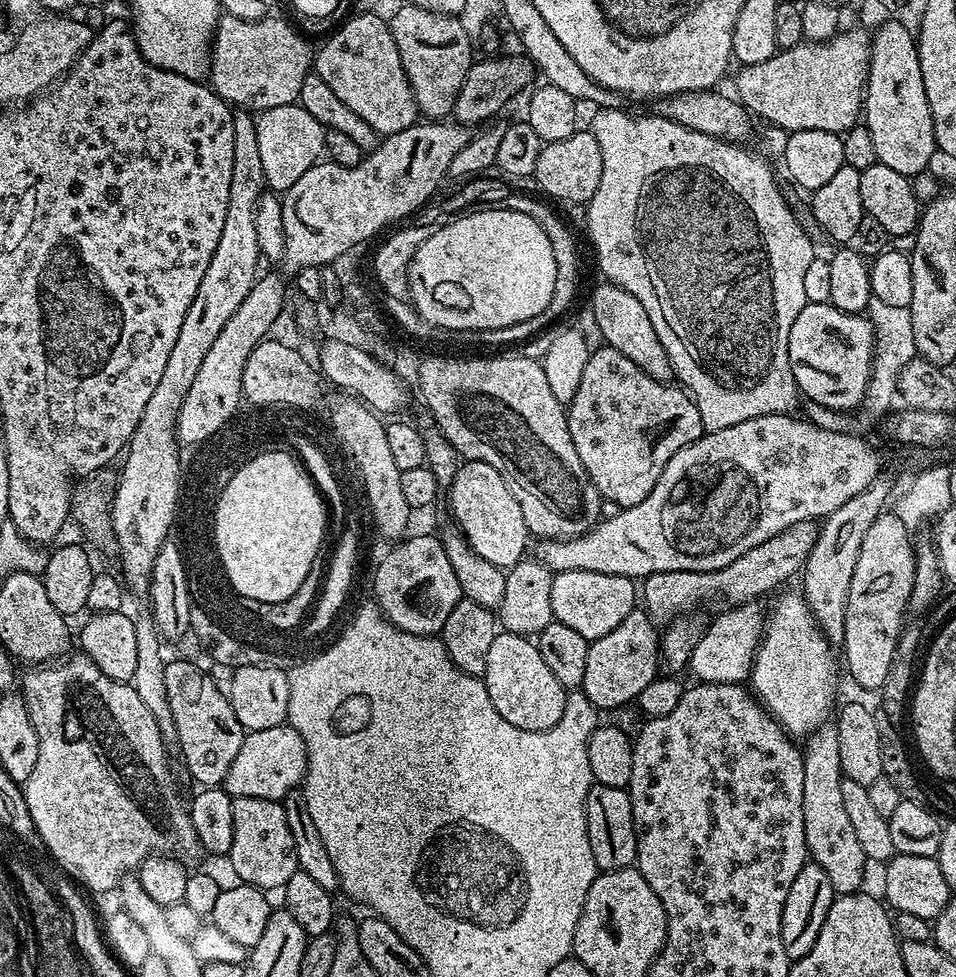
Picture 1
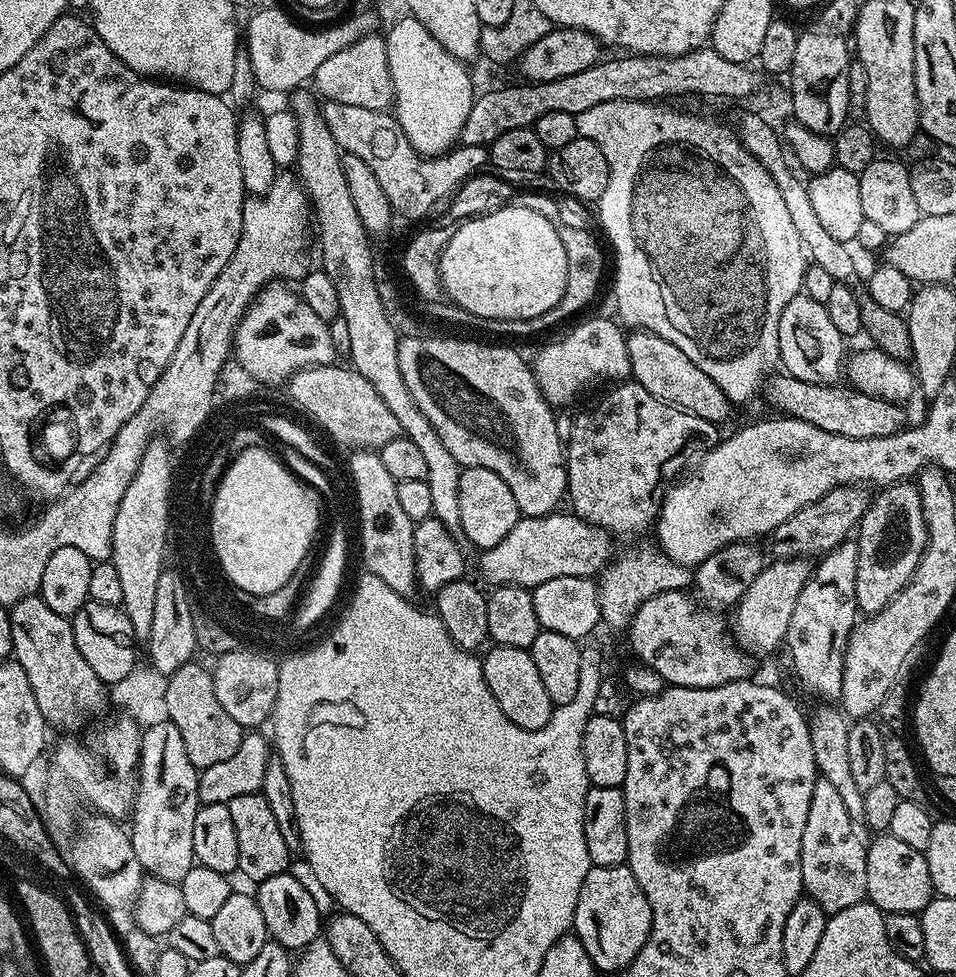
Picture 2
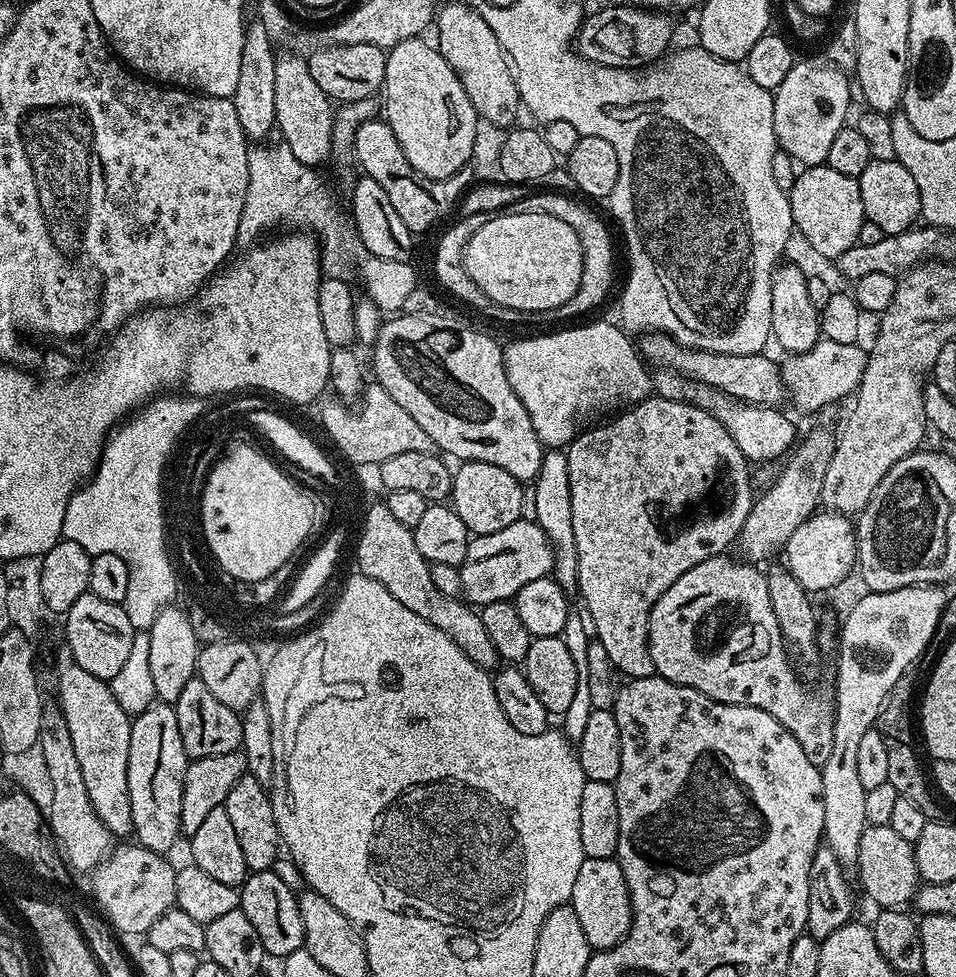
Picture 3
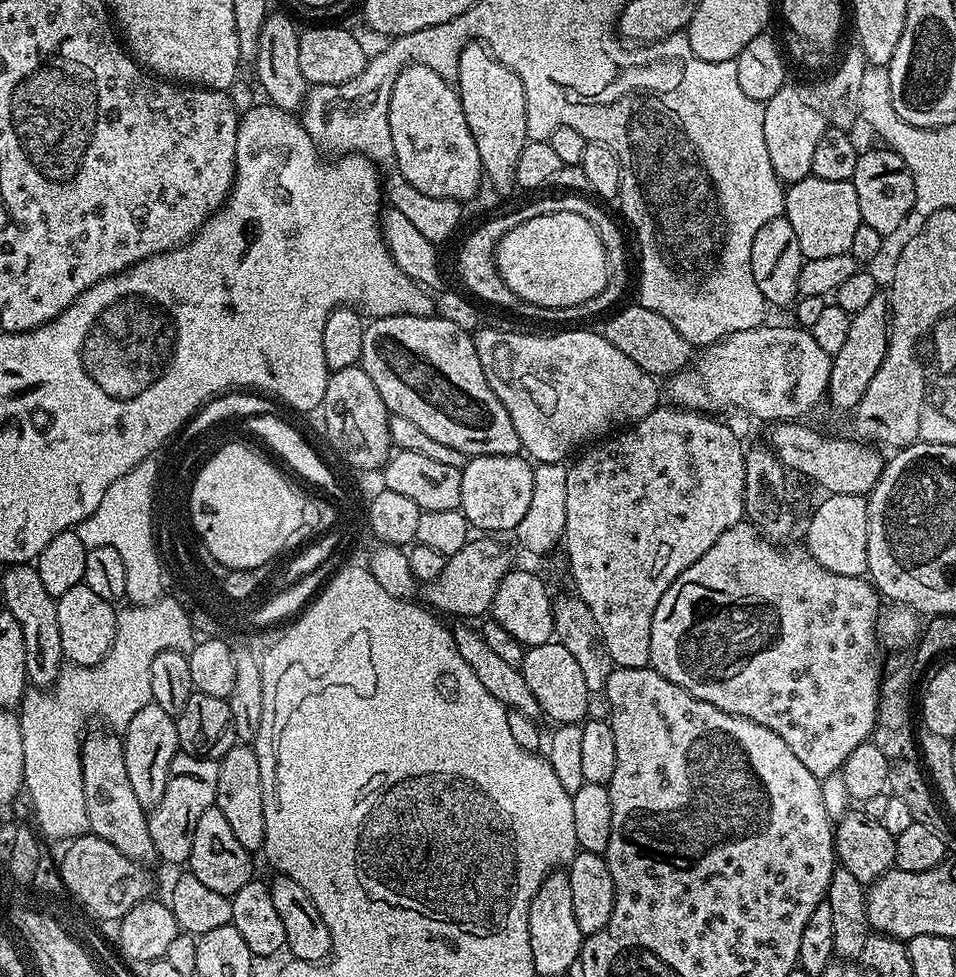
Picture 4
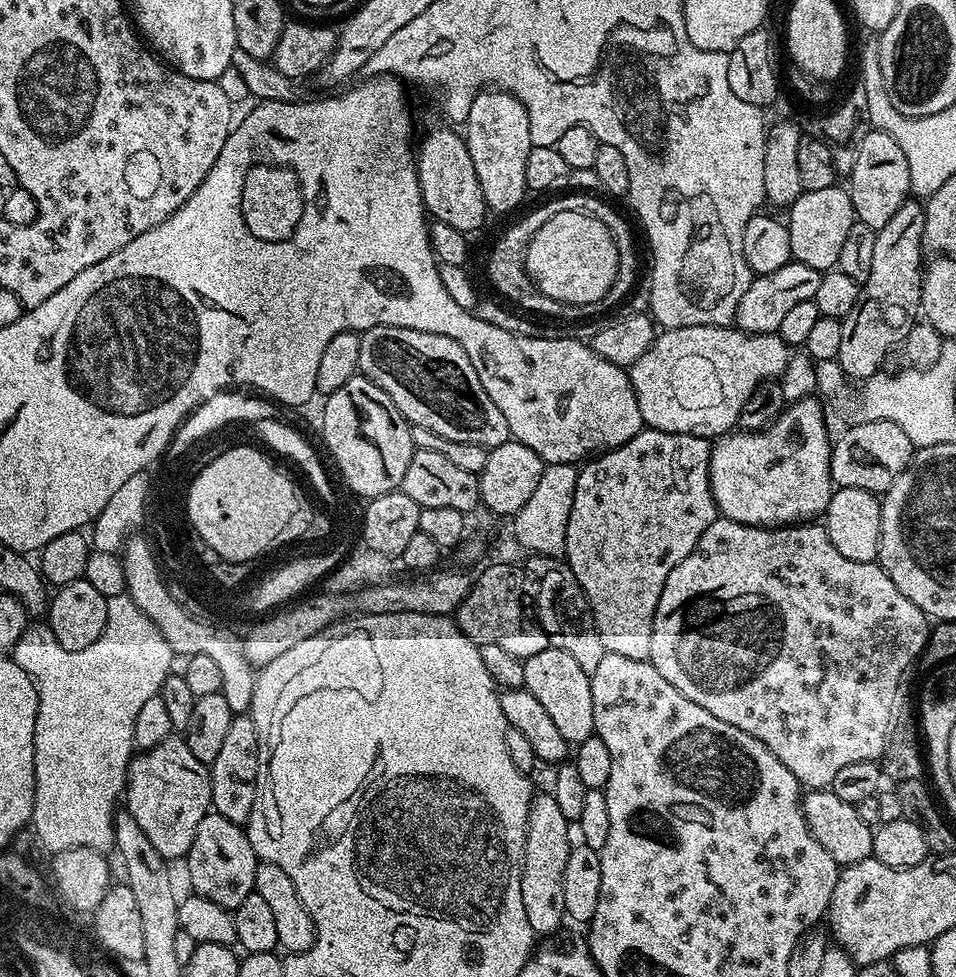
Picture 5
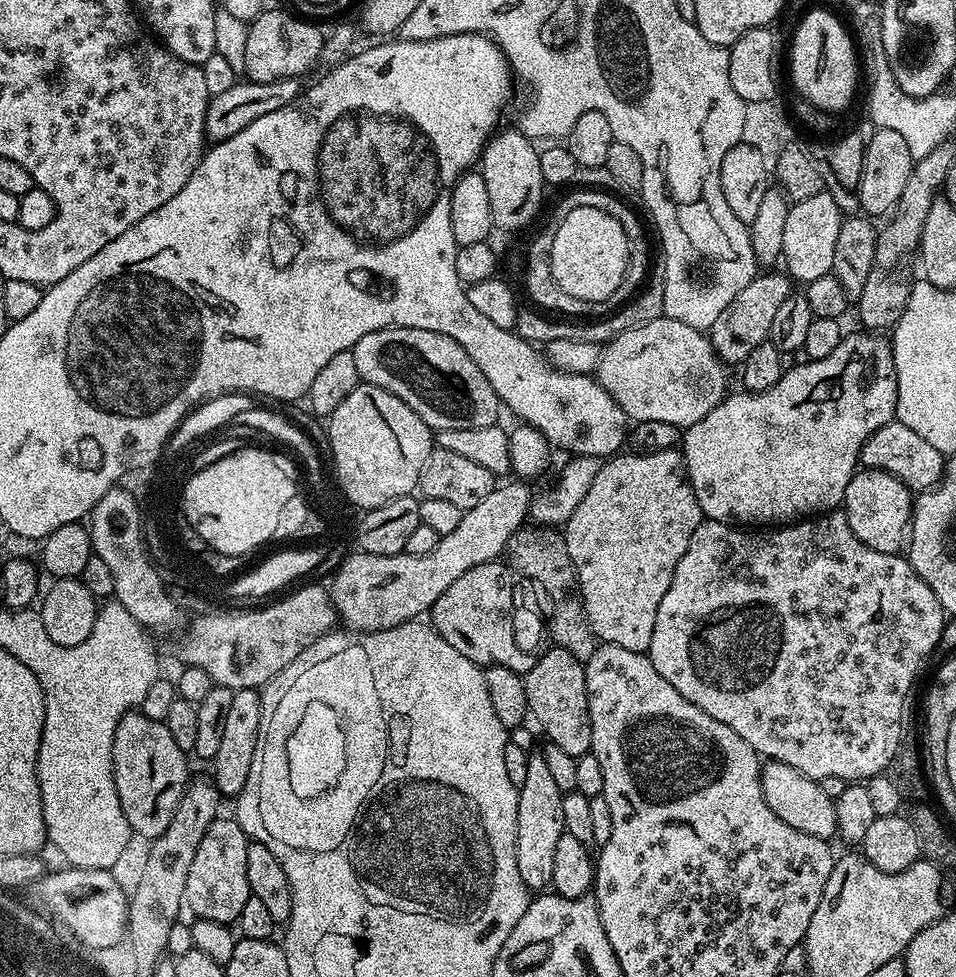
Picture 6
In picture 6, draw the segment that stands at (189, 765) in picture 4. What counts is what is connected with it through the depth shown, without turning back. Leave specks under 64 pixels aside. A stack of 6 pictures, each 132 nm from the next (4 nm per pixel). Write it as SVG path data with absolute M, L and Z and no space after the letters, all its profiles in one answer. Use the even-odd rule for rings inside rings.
M139 710L127 712L120 719L112 765L122 814L126 814L126 822L130 822L133 833L145 835L150 841L166 833L190 783L188 759L178 742L174 742L174 734L170 734L165 721L146 718Z

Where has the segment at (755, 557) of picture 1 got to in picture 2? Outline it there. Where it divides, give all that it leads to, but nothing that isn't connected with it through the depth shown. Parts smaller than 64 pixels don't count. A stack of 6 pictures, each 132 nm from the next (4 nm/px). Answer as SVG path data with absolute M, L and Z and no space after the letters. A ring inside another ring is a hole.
M847 484L827 492L825 496L818 498L818 502L810 502L810 506L786 518L782 526L778 526L770 533L770 540L776 543L771 555L776 558L812 558L812 555L815 557L836 548L857 531L869 503L870 492L864 486Z

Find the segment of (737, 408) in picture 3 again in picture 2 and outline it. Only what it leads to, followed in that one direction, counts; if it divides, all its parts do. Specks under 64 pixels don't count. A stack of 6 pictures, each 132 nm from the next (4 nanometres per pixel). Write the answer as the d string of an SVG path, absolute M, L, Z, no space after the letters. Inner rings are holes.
M632 330L626 336L628 342L628 353L630 354L631 379L642 386L642 390L650 390L654 398L662 402L672 404L684 412L694 414L698 418L706 418L706 422L720 426L723 420L734 411L731 400L722 394L722 390L703 370L698 370L674 342L666 342L653 332L643 330Z

